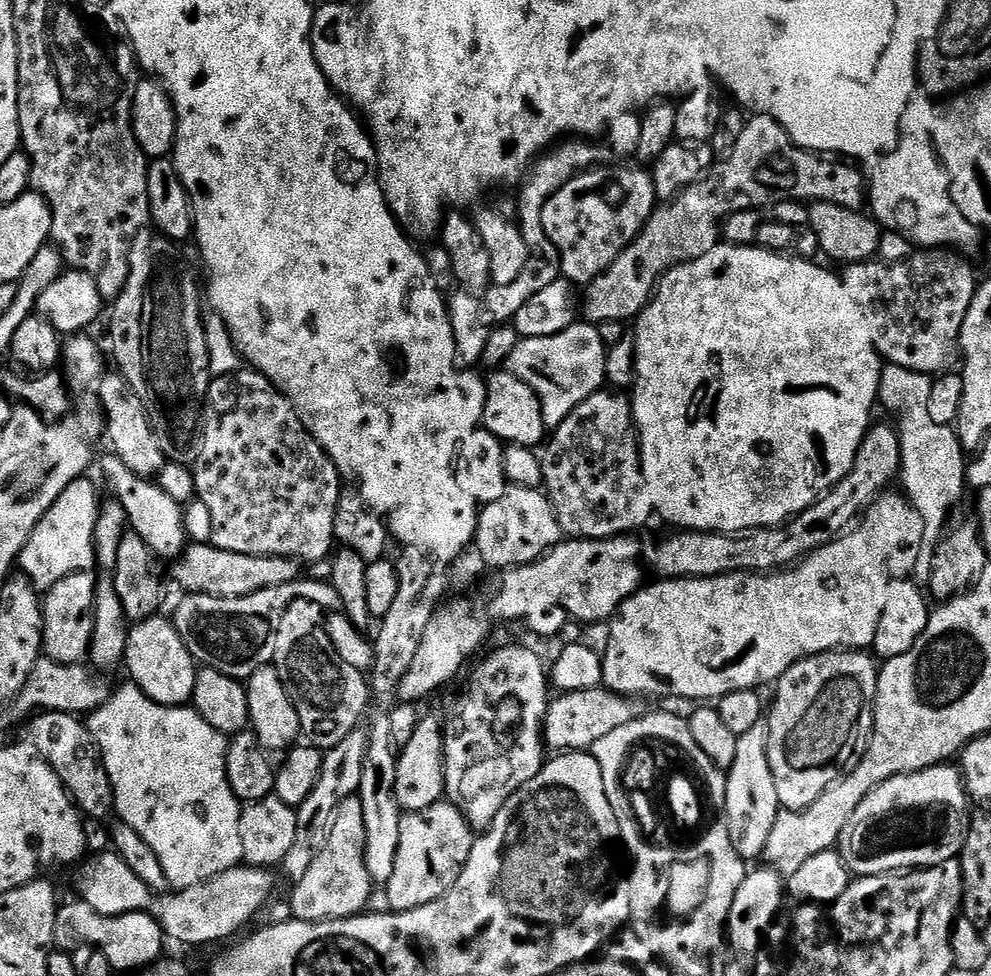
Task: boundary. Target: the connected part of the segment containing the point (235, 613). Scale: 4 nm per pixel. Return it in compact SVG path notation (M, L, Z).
M301 578L292 584L283 584L242 598L214 598L195 594L183 598L185 600L174 615L174 623L192 659L197 665L213 668L241 682L252 677L254 670L267 668L275 661L282 614L286 614L288 607L296 600L309 600L325 610L340 608L338 590L334 590L327 579Z

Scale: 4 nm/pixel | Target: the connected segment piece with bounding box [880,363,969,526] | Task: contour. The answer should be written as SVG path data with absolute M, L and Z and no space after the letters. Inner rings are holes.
M885 363L880 370L881 393L900 392L901 398L908 400L908 405L904 408L904 417L901 418L900 424L898 423L902 450L899 479L904 480L903 491L907 499L912 501L912 505L919 510L925 525L928 526L949 519L950 513L957 507L955 504L964 496L969 466L964 447L956 437L955 427L938 426L938 422L933 422L930 418L928 403L932 381L933 377L929 373L906 370L897 364Z

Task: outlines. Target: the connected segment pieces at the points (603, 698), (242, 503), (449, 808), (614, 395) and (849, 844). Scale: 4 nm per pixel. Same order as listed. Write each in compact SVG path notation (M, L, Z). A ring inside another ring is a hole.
M603 686L581 692L565 692L557 697L549 703L544 716L542 740L549 749L556 748L552 750L560 754L590 750L598 738L606 738L606 734L618 730L618 726L626 726L626 722L634 722L650 711L643 699L623 696Z
M255 370L215 377L208 388L207 407L210 411L194 475L198 500L206 504L213 519L211 543L234 554L289 556L301 562L327 557L334 548L334 520L342 477L326 450L306 430L296 407Z
M439 802L417 812L404 812L399 831L394 874L386 891L393 913L409 912L442 898L458 882L474 839L474 829L460 809L450 802Z
M601 390L590 394L590 398L586 398L586 402L579 404L551 433L550 439L543 445L540 465L544 475L543 491L552 504L554 514L560 523L560 531L565 537L573 540L611 540L613 536L635 533L635 528L642 527L651 516L654 516L656 500L650 494L648 477L644 474L644 467L640 465L640 438L636 431L636 420L632 417L632 401L623 391Z
M945 762L921 772L890 778L882 782L882 786L866 794L862 806L854 810L854 818L850 818L850 822L846 822L846 830L842 830L838 851L853 877L882 876L886 872L933 868L947 860L955 860L963 853L971 828L972 802L964 787L964 777L959 767Z

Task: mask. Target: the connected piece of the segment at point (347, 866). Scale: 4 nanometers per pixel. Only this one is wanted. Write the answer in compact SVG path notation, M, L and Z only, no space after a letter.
M359 795L346 798L338 806L338 822L330 833L330 842L310 862L310 870L301 880L295 881L292 892L291 915L298 920L320 924L323 920L348 920L365 911L372 896L374 883L366 868L366 823Z

